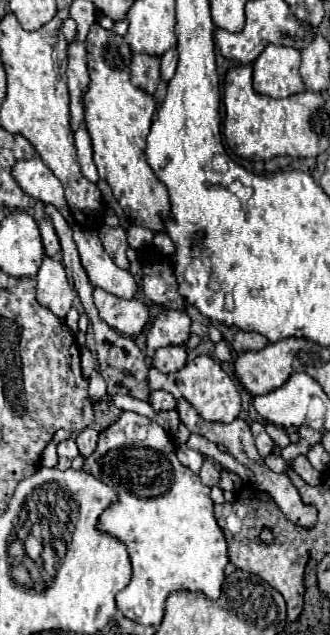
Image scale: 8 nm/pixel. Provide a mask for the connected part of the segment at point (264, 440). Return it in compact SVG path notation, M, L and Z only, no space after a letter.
M251 423L251 433L253 433L253 437L255 437L255 445L257 445L257 451L259 451L259 455L265 459L271 451L273 451L273 447L275 447L275 443L273 443L273 439L267 435L267 431L265 431L265 427L261 425L261 423Z

